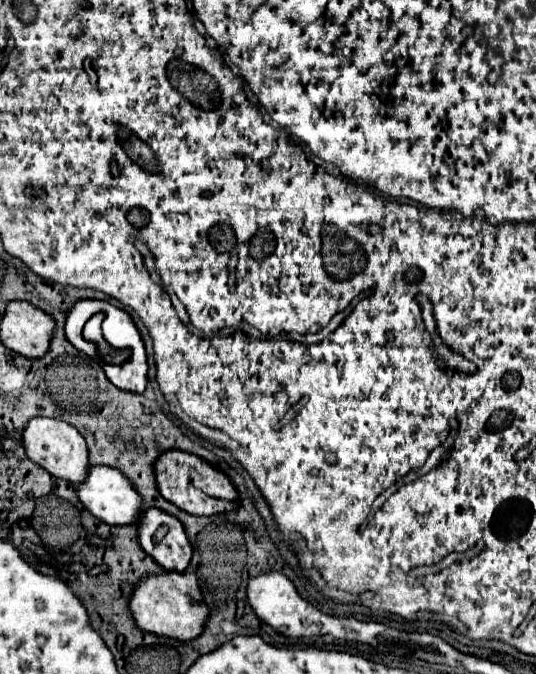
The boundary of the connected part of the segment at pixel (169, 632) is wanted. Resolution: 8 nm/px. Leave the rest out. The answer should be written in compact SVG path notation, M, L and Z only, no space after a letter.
M164 572L158 576L146 576L138 582L130 610L136 624L156 636L174 638L178 642L188 642L204 632L204 622L208 620L208 606L204 606L198 576L194 572Z

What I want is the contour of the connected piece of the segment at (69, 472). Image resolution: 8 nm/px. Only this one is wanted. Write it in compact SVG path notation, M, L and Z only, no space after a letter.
M32 418L24 430L24 448L28 458L40 464L46 472L56 478L62 478L72 484L84 482L84 474L88 474L88 448L84 436L68 422L56 418Z

